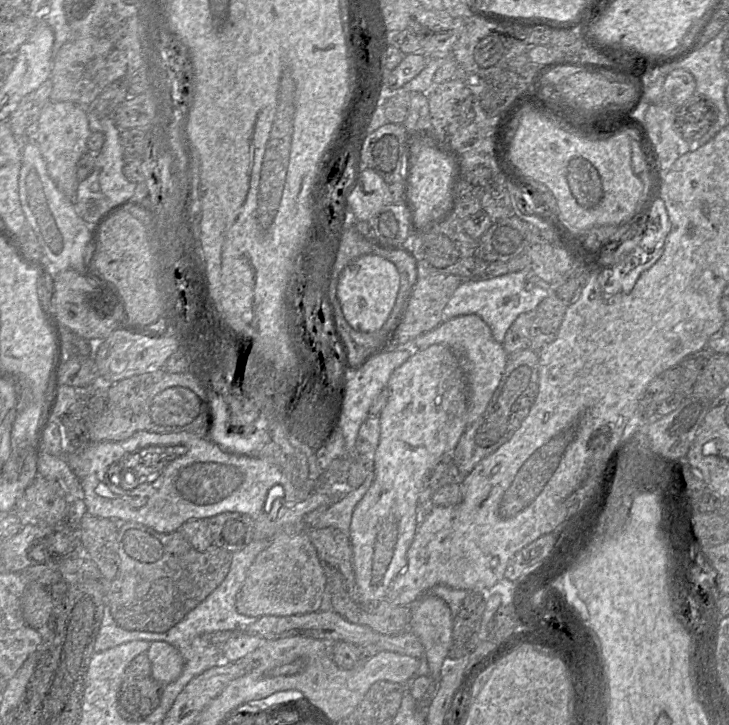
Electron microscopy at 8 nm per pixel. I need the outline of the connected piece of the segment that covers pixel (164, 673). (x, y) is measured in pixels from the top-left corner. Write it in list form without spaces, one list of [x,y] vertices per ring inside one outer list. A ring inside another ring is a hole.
[[[152,641],[146,652],[151,662],[151,677],[162,684],[175,681],[184,668],[180,652],[165,641]]]

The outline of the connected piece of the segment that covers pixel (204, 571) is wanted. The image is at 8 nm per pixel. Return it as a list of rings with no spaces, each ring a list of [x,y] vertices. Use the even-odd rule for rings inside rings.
[[[86,512],[79,522],[78,534],[85,547],[85,554],[95,562],[106,579],[106,605],[110,607],[111,614],[116,623],[126,630],[166,632],[180,622],[191,610],[220,586],[227,576],[231,565],[231,553],[220,547],[211,547],[206,551],[198,551],[179,531],[159,533],[152,528],[137,522],[125,522],[121,527],[117,527],[116,522],[112,519],[93,516]]]

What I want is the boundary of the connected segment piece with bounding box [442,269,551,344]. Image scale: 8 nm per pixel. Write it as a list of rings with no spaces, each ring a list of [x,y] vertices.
[[[531,269],[491,278],[489,280],[463,280],[442,312],[442,321],[459,316],[478,315],[491,329],[494,339],[503,343],[505,335],[517,317],[534,311],[551,293],[551,286]]]

